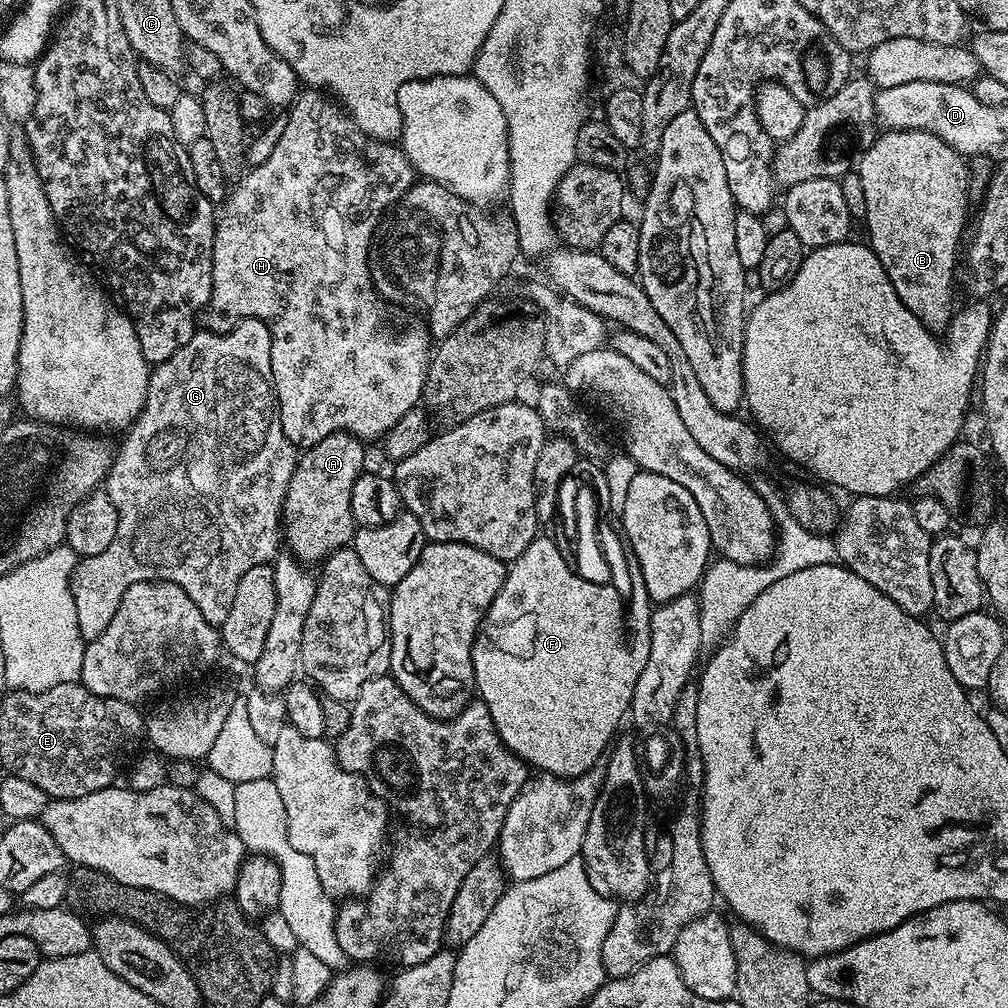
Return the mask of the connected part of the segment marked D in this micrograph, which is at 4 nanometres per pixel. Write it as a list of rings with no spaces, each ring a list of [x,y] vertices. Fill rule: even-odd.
[[[914,81],[881,88],[875,96],[875,114],[877,123],[883,129],[922,129],[932,132],[957,153],[970,158],[998,150],[1006,142],[999,127],[996,108],[979,101],[973,91],[962,84]]]

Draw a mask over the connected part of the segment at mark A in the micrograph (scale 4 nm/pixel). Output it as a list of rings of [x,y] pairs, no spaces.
[[[335,432],[297,459],[284,499],[282,540],[301,564],[312,566],[315,560],[323,562],[337,548],[351,545],[357,526],[350,514],[350,490],[354,490],[354,482],[365,467],[364,448],[365,441],[357,436]]]

